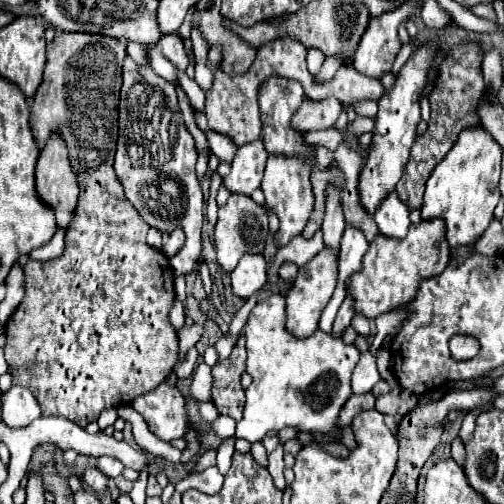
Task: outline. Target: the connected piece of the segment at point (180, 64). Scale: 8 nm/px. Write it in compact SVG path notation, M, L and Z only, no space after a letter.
M165 35L163 41L159 41L159 49L165 59L169 59L179 71L185 71L189 65L183 41L177 35Z

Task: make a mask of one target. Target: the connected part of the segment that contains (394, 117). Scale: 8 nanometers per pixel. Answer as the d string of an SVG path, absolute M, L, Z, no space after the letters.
M431 41L427 45L421 45L421 47L415 47L415 53L413 57L407 61L407 65L401 69L393 89L389 93L385 93L377 105L379 105L379 111L377 111L377 117L375 117L375 129L373 129L373 139L371 139L371 145L369 145L369 151L367 151L367 159L363 163L363 169L359 173L359 201L361 201L361 207L373 215L383 197L387 197L391 191L395 191L395 185L397 181L401 179L401 173L403 173L403 167L409 159L409 149L415 141L415 127L421 119L421 113L419 113L419 99L421 99L421 93L427 85L427 71L429 71L429 63L433 61L435 57L435 47L433 43L437 41Z

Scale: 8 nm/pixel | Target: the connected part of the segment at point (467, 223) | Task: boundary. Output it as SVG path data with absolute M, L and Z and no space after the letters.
M483 127L465 129L463 135L459 135L455 147L433 169L427 181L421 219L425 221L443 219L445 239L451 249L475 243L489 227L493 219L493 209L499 203L501 197L501 193L497 193L499 173L501 173L501 147L495 143L495 139Z

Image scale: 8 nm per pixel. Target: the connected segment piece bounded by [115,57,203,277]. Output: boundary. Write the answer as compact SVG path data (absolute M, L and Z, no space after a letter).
M129 57L123 61L115 173L125 189L125 197L139 209L143 219L167 219L167 213L175 213L171 219L179 219L187 243L169 263L175 277L189 275L201 257L203 223L203 195L195 177L195 141L183 123L175 87L155 75L151 67L137 65Z

